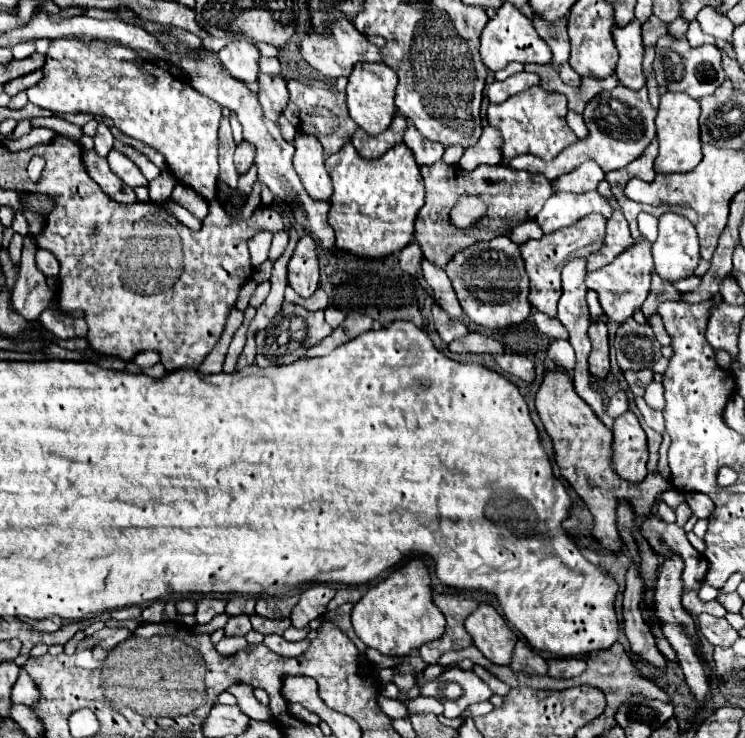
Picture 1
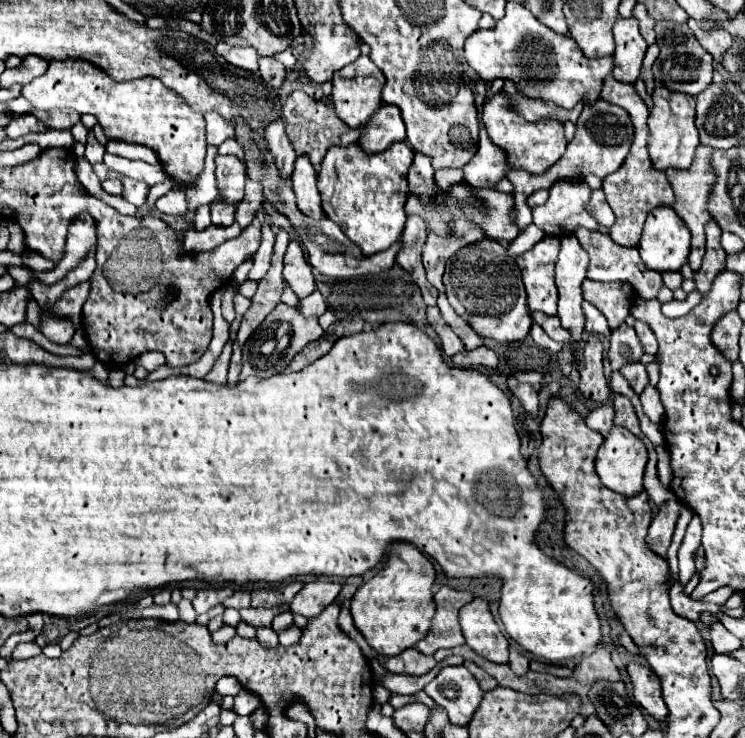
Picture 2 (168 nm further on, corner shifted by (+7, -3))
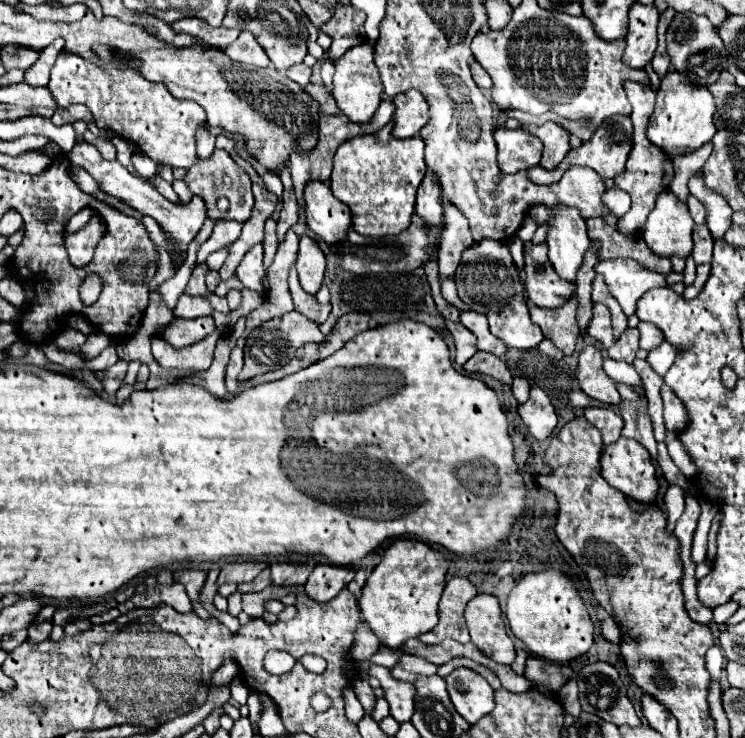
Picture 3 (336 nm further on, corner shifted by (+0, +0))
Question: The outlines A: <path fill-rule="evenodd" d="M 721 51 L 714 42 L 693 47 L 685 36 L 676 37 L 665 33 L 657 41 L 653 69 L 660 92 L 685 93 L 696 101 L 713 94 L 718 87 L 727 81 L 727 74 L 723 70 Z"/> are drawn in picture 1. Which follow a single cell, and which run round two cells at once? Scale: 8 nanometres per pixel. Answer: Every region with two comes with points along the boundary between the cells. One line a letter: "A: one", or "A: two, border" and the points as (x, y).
A: one

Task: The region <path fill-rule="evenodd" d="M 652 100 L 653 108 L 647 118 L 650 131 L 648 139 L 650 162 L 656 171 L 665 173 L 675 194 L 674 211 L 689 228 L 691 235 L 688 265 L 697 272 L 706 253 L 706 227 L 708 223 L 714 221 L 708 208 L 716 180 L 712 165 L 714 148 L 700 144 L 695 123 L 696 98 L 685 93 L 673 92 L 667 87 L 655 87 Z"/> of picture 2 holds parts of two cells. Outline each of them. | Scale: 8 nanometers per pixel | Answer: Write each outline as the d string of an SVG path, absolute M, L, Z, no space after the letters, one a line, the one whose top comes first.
M667 87L654 88L653 108L647 118L650 137L648 150L650 162L656 171L684 170L693 164L697 146L700 144L696 116L696 98L685 93L673 92Z
M699 144L696 148L693 164L688 169L664 171L675 194L674 211L677 212L677 215L684 221L685 226L690 231L691 249L688 265L691 266L694 272L700 270L703 256L706 253L706 227L708 223L714 221L713 215L711 215L708 208L714 180L716 180L716 174L714 174L712 165L713 151L714 148Z

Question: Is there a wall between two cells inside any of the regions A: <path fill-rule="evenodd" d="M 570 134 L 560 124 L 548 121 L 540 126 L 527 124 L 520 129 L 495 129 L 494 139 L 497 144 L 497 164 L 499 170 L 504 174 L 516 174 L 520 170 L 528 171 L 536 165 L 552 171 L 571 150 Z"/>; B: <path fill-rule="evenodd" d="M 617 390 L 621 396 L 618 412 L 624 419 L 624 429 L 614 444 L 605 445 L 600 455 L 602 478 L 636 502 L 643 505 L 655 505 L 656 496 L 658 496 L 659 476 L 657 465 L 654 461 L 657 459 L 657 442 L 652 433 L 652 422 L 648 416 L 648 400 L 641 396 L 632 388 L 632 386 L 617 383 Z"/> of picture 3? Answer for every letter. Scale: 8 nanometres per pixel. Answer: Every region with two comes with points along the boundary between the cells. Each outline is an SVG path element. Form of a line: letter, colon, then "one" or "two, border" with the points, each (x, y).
A: two, border (523, 127), (541, 141), (542, 153), (539, 164)
B: two, border (621, 437), (627, 436), (635, 439), (647, 451), (653, 461)

